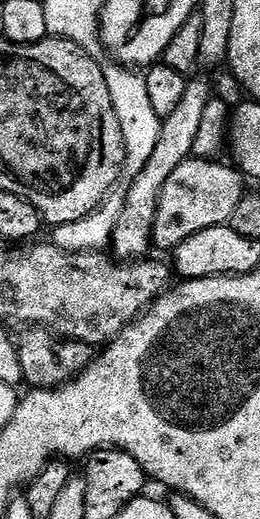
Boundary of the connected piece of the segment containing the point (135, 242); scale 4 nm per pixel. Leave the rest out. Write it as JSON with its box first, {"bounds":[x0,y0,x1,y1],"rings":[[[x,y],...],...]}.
{"bounds":[111,79,213,262],"rings":[[[190,79],[185,85],[183,99],[179,102],[179,106],[170,116],[162,119],[159,142],[155,144],[155,154],[151,154],[147,166],[132,179],[133,185],[130,186],[129,192],[124,193],[125,205],[119,214],[119,222],[115,222],[111,252],[118,261],[133,262],[150,255],[153,248],[155,214],[161,191],[167,178],[175,174],[175,168],[193,156],[195,138],[206,127],[205,115],[209,112],[209,96],[211,100],[213,95],[213,85],[208,79],[206,81]]]}

